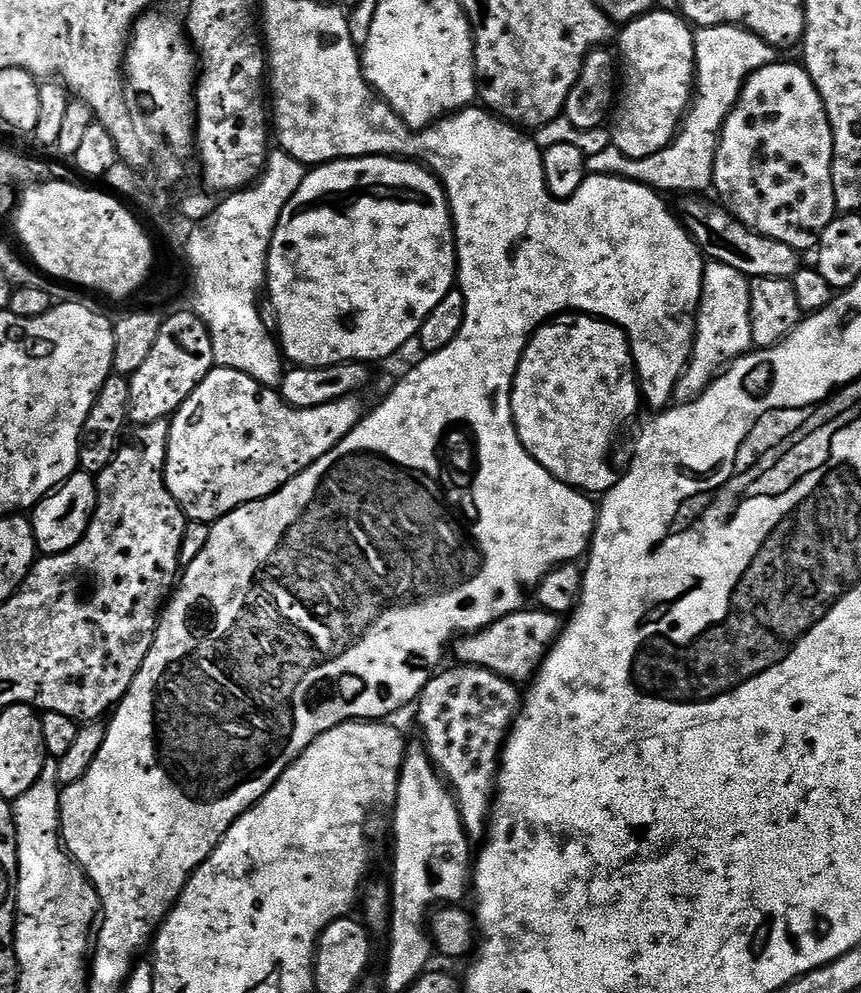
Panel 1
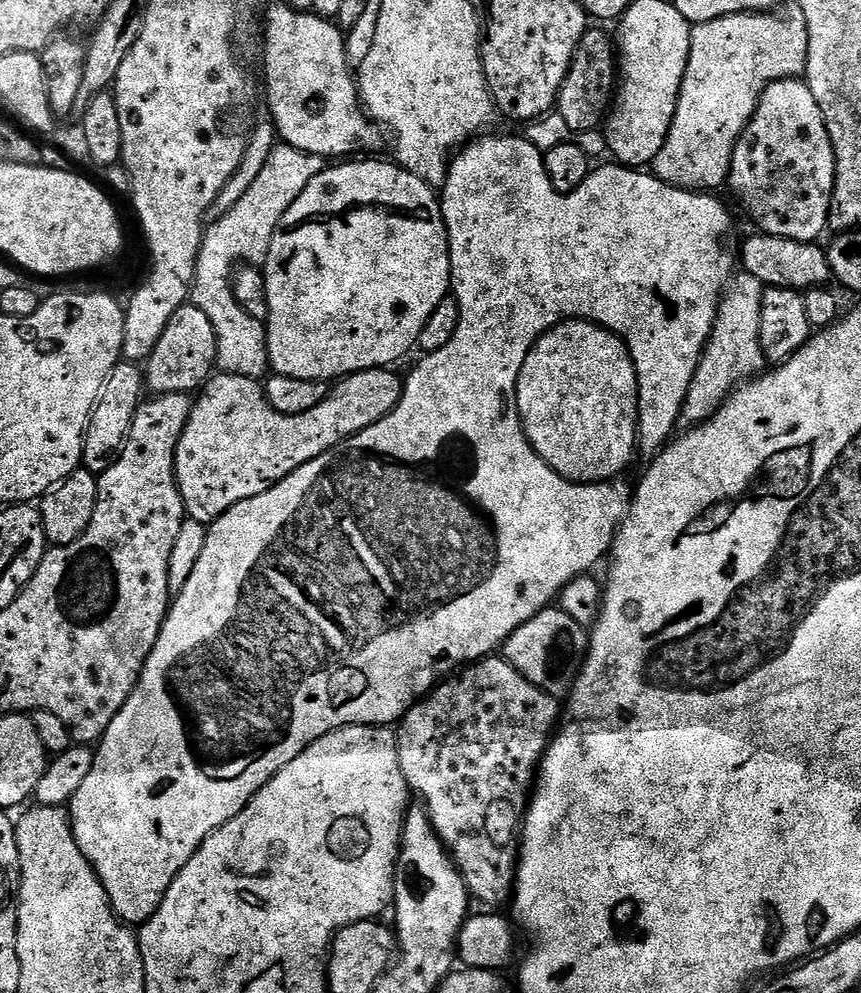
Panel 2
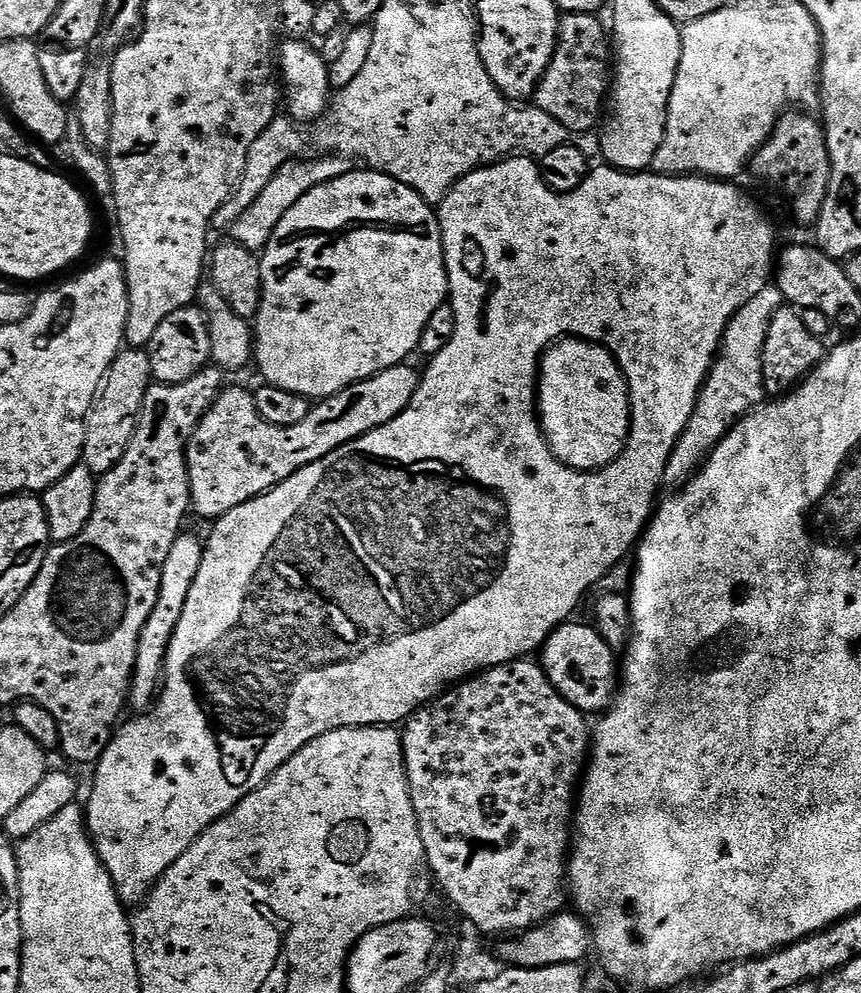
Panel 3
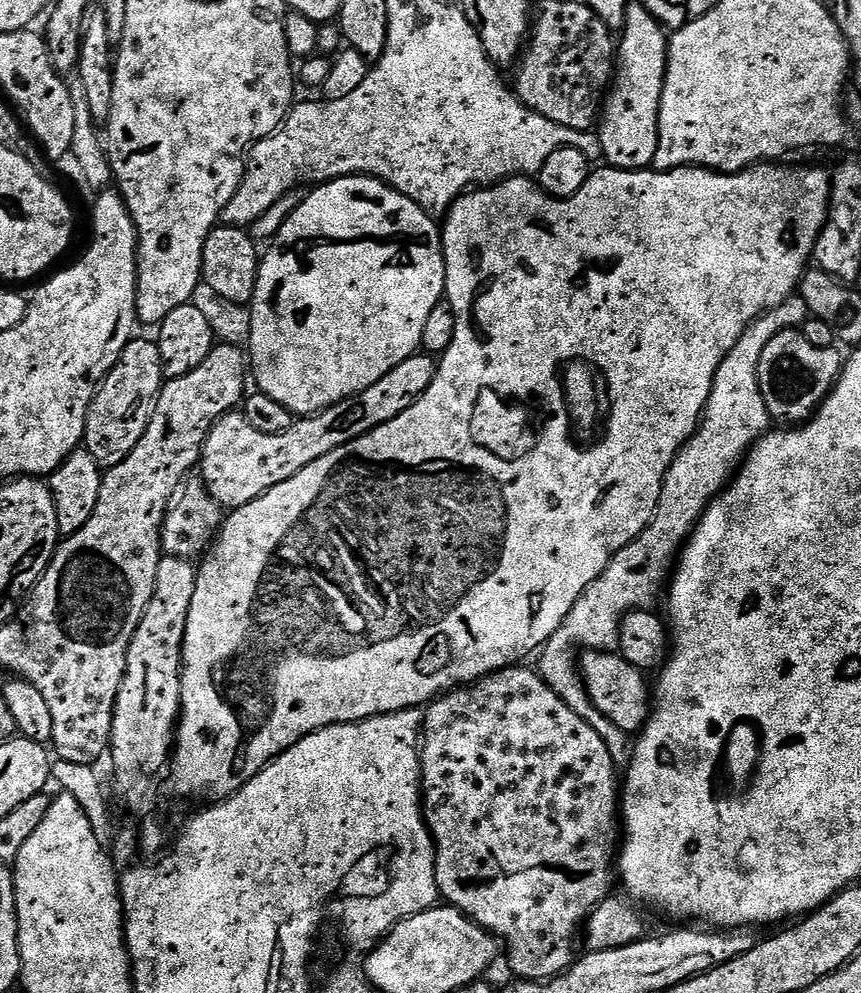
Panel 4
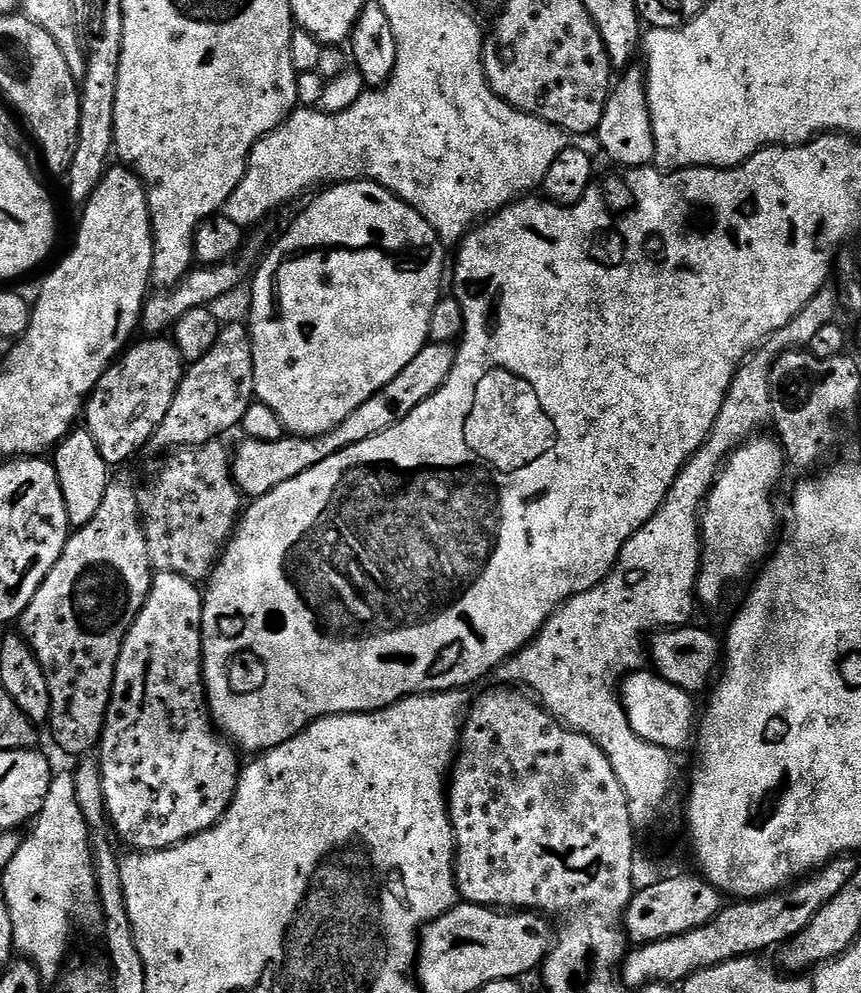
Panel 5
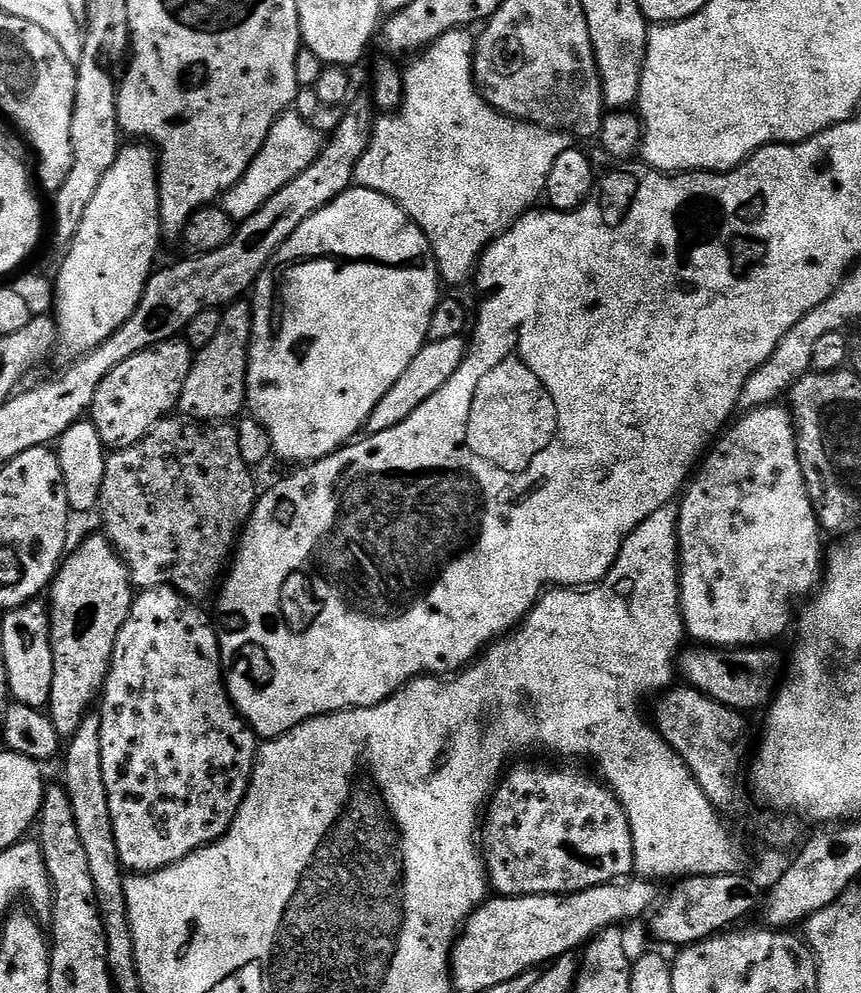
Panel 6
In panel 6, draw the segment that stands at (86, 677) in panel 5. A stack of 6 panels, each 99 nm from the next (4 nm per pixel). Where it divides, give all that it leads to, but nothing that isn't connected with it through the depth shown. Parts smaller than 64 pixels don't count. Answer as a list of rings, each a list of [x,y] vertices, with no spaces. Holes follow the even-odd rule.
[[[97,534],[74,548],[61,563],[50,585],[52,597],[46,600],[54,654],[54,682],[46,711],[62,738],[73,736],[103,693],[114,646],[122,626],[126,626],[134,599],[128,567],[107,536]]]

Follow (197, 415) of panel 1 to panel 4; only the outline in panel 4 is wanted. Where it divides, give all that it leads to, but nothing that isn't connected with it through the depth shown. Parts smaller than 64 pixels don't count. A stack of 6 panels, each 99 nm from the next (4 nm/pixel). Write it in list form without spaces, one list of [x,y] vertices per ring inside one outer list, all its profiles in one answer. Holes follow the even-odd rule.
[[[432,354],[406,358],[406,362],[394,366],[386,378],[374,382],[374,386],[330,406],[324,412],[317,412],[315,416],[297,419],[292,428],[282,434],[262,434],[262,430],[250,426],[243,411],[229,412],[210,430],[200,454],[198,470],[202,472],[205,486],[212,497],[228,510],[254,502],[274,486],[294,478],[294,474],[318,462],[318,458],[398,418],[398,414],[405,412],[428,389],[430,382],[434,382],[437,367],[437,357]]]

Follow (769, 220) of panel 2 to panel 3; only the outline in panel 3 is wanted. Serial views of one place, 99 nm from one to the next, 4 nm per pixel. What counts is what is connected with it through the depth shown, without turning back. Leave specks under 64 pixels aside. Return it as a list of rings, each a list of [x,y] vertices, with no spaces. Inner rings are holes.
[[[788,110],[777,120],[768,140],[750,161],[753,172],[786,207],[800,224],[815,225],[830,186],[832,163],[819,119],[804,110]]]

